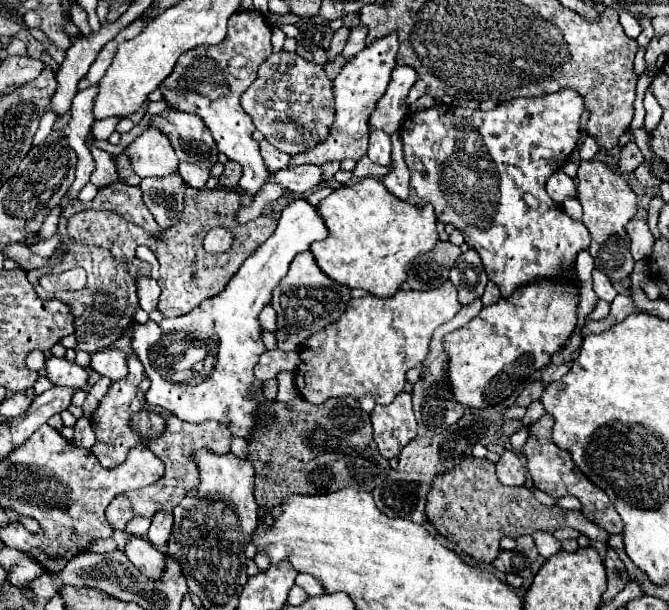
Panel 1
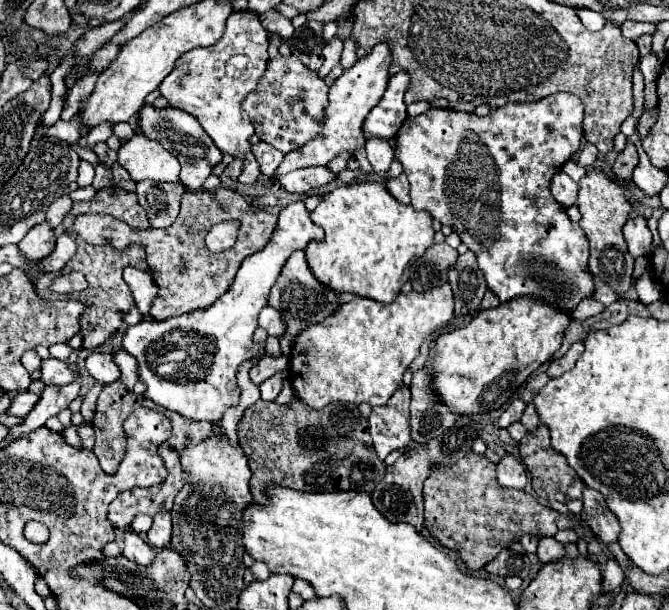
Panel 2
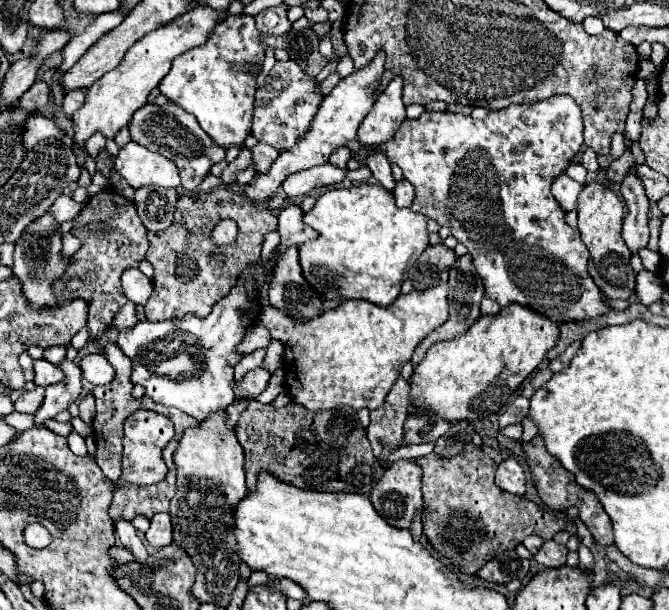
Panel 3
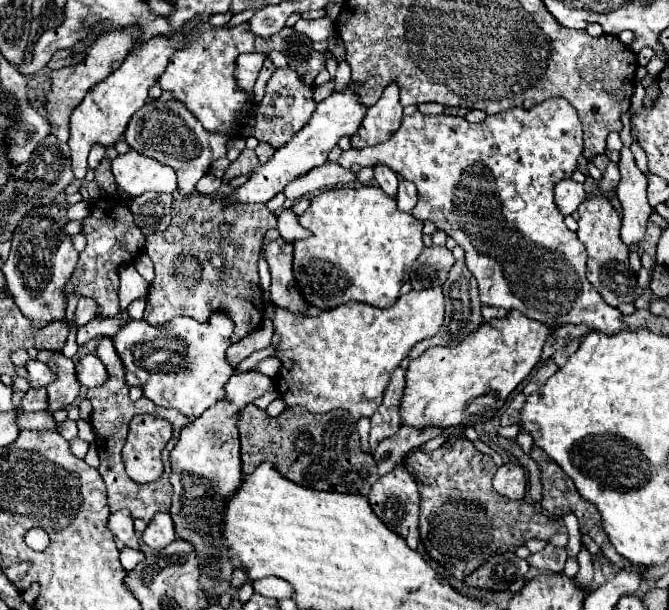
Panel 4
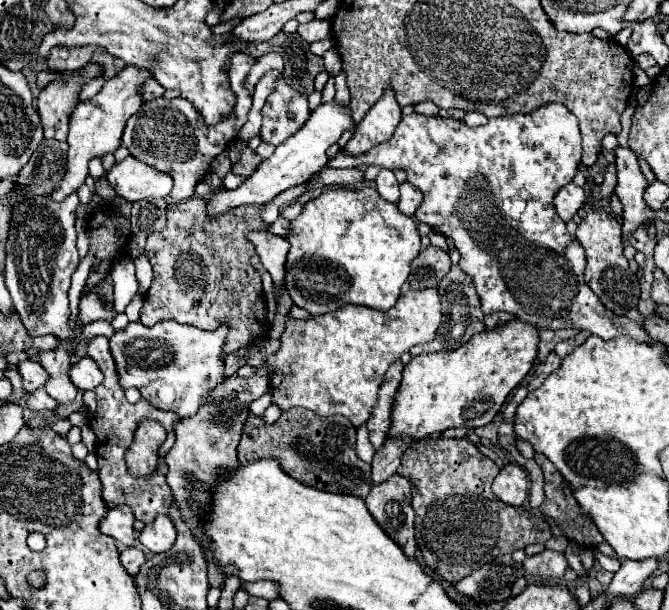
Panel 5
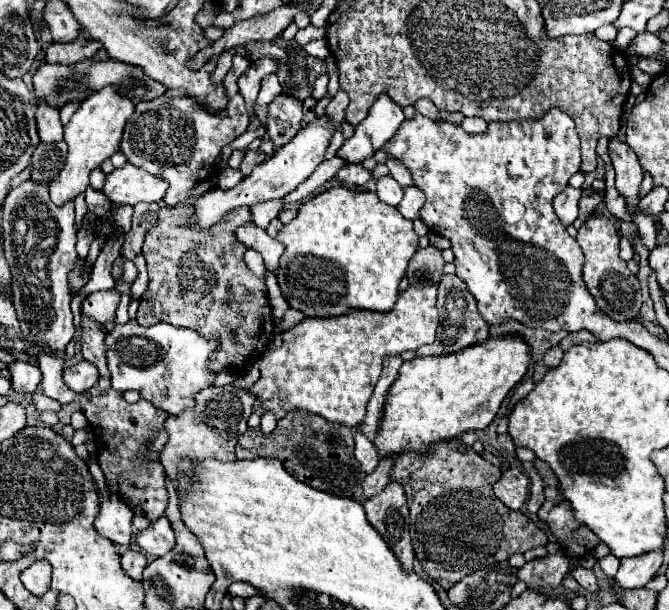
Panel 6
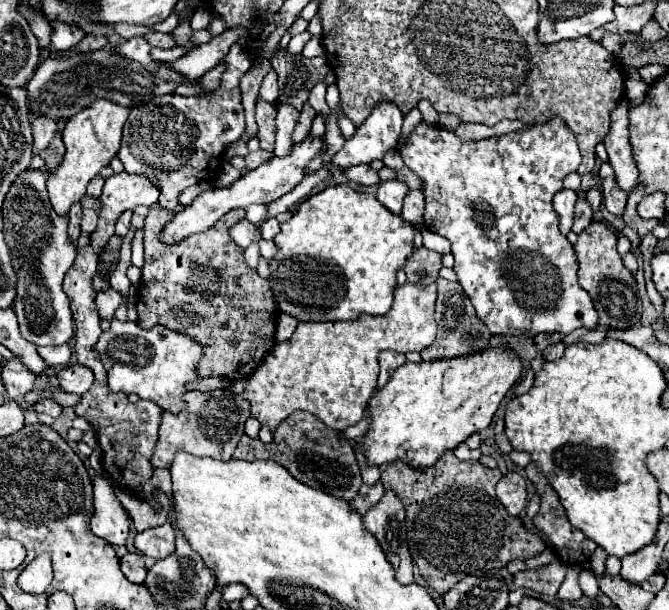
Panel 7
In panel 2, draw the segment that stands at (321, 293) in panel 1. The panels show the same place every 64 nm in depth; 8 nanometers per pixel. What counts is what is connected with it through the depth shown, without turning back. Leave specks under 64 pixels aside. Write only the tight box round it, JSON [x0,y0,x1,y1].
[268,250,342,354]

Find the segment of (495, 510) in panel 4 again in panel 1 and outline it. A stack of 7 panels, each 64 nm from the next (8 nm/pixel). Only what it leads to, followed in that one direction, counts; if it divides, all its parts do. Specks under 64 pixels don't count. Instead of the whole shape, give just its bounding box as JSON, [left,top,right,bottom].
[426,456,610,562]

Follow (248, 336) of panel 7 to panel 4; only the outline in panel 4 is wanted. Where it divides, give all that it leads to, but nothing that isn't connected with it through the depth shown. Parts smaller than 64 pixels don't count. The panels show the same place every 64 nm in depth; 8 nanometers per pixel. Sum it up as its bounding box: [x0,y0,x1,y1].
[144,192,278,342]

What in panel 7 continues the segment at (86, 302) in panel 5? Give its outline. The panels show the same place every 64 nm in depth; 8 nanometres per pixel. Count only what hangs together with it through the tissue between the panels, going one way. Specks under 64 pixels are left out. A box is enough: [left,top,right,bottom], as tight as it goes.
[94,288,122,320]

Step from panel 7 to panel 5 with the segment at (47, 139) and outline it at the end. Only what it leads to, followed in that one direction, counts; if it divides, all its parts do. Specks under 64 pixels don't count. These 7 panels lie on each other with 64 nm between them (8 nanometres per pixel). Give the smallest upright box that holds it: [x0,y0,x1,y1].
[38,62,104,141]

